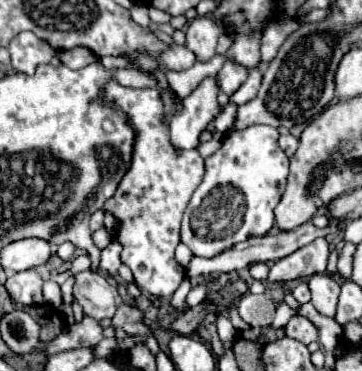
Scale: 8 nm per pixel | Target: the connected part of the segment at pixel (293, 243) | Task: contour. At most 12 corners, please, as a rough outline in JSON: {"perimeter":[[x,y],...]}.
{"perimeter":[[306,222],[290,232],[248,238],[216,258],[192,258],[190,278],[276,262],[336,234],[340,226]]}

